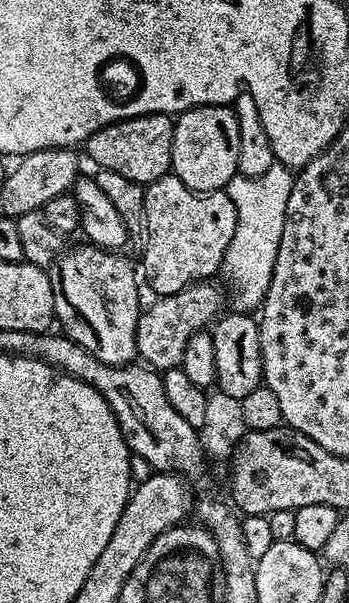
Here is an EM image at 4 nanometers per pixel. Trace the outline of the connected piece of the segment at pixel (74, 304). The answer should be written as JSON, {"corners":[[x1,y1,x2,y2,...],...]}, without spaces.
{"corners":[[82,245,59,254,57,259,55,317,58,325,63,325,62,333,97,356,97,360,110,366,130,366,137,358,137,320,141,313,136,267,135,270,131,267,126,253]]}

